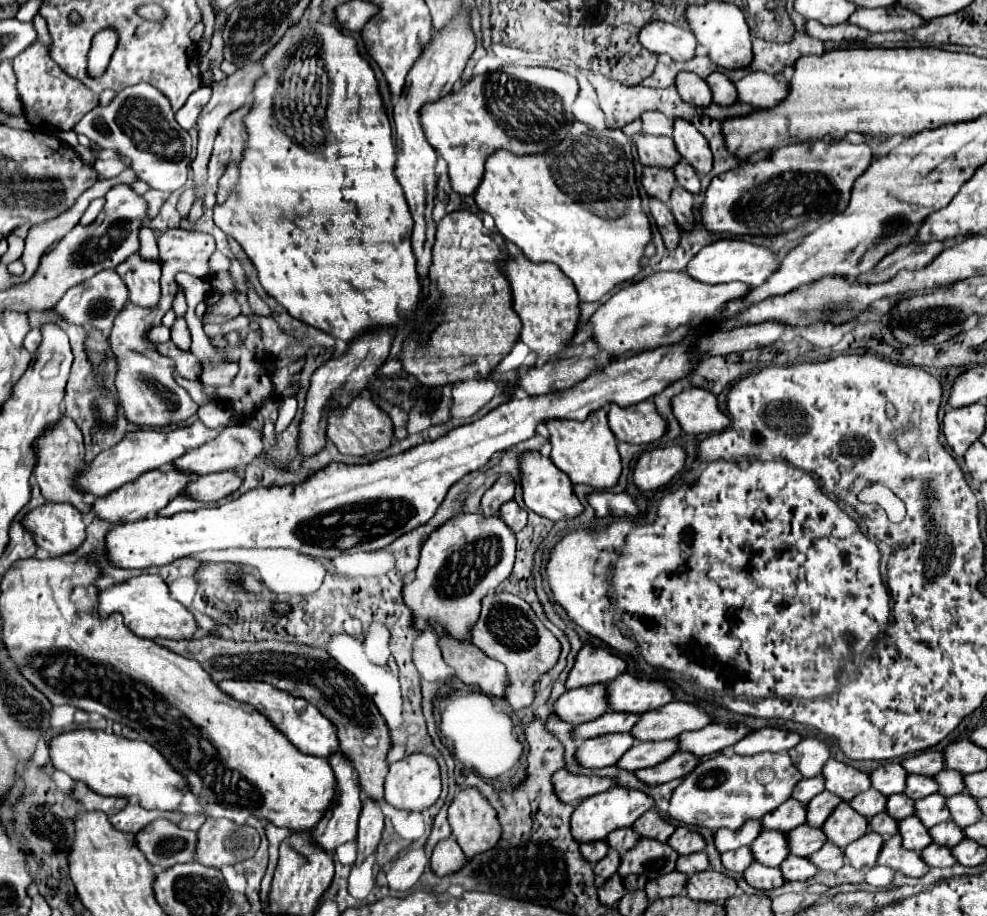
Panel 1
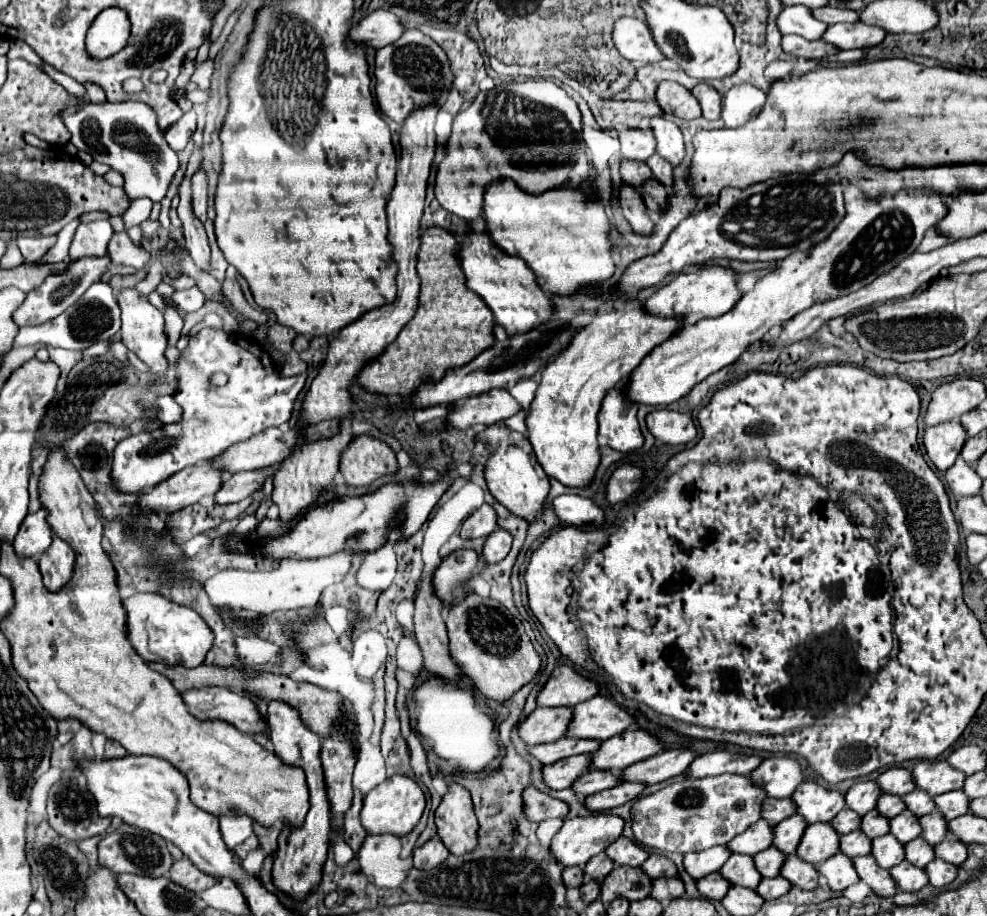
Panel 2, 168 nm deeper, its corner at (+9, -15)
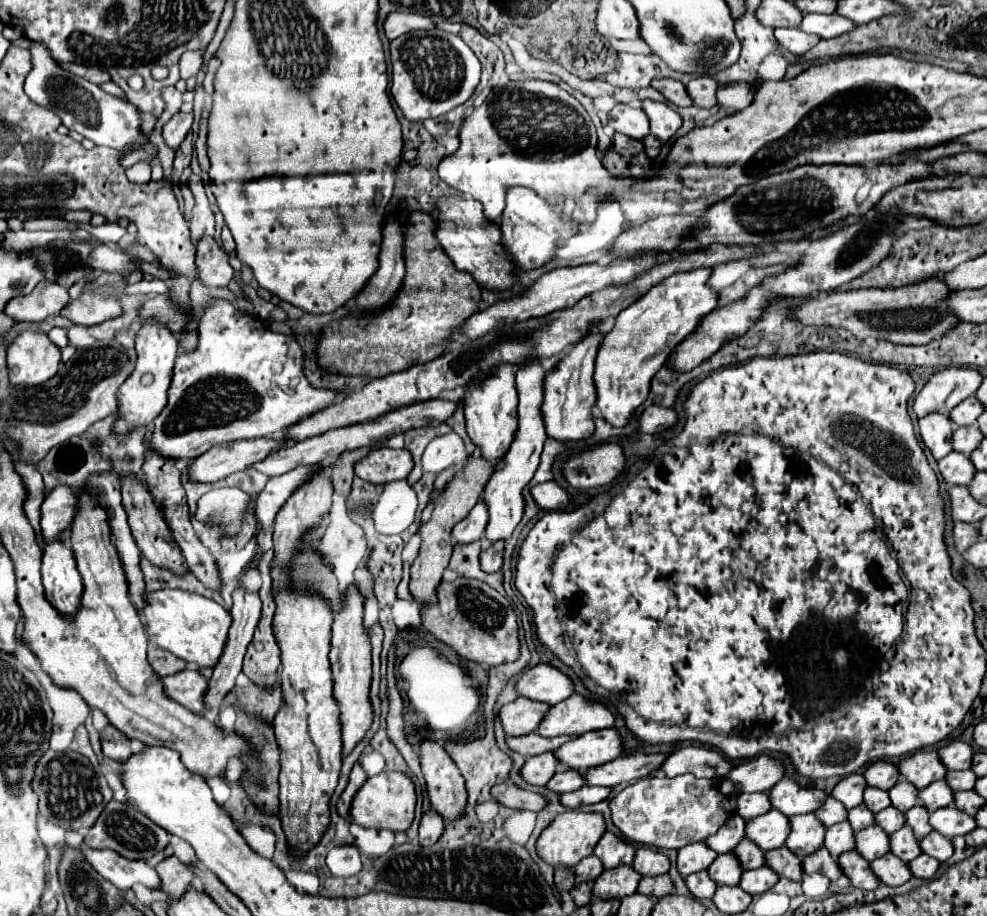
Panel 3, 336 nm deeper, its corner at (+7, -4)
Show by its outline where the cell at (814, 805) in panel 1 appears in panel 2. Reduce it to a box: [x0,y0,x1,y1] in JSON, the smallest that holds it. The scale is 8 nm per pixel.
[773,814,805,854]

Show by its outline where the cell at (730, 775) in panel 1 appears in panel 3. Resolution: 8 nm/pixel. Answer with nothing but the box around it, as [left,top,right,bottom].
[611,775,739,849]

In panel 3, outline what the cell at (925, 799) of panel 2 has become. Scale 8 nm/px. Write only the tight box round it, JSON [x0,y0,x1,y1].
[889,779,919,811]

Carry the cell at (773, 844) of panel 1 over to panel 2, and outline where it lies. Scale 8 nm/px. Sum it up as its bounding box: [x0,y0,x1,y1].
[719,854,761,890]

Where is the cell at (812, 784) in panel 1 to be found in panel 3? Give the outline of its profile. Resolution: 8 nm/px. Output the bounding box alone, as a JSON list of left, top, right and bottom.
[737,793,771,819]

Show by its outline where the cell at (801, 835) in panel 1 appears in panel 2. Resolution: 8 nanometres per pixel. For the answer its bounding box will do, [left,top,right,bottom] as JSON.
[753,848,785,878]

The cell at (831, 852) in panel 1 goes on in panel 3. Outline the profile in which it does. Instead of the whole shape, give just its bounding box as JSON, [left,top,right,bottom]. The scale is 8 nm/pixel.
[767,847,803,881]

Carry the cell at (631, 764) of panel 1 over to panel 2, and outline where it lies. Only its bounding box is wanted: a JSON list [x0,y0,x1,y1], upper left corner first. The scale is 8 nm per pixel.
[571,770,619,798]

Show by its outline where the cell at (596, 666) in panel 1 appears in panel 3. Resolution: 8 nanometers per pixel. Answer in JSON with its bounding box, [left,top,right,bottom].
[517,663,575,705]

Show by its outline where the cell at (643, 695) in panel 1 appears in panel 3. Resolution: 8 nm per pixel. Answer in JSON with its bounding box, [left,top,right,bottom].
[539,693,615,735]

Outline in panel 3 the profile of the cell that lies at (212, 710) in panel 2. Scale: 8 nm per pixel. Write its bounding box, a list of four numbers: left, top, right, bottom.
[163,669,207,713]

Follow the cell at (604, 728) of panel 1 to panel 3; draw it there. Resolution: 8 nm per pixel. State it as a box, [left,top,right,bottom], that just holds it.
[507,733,575,757]

